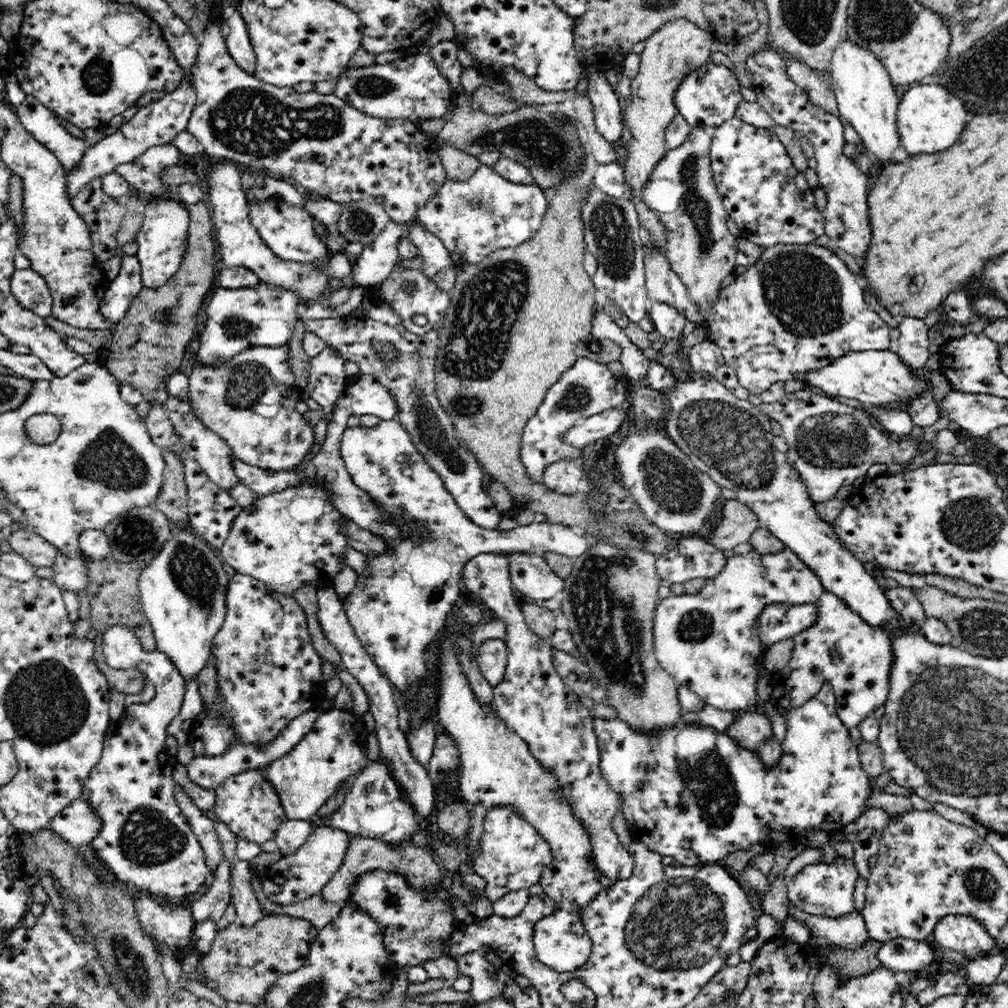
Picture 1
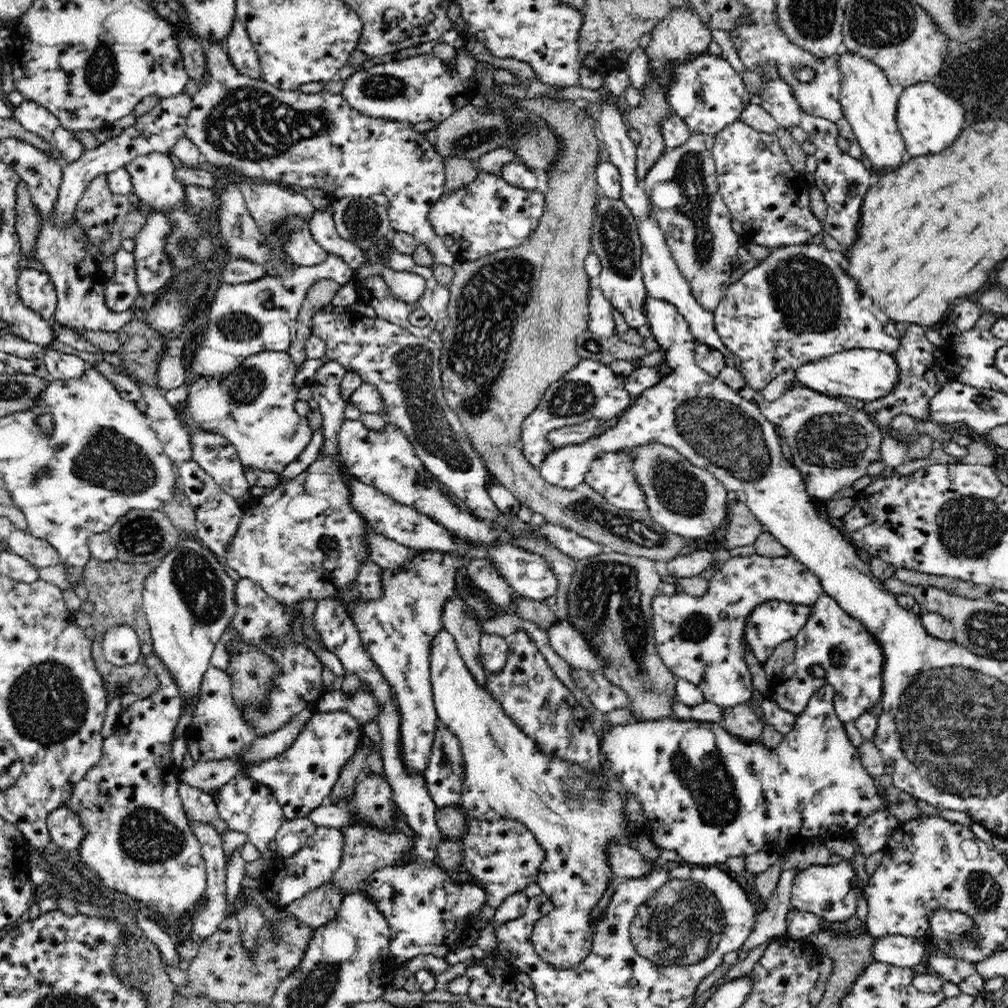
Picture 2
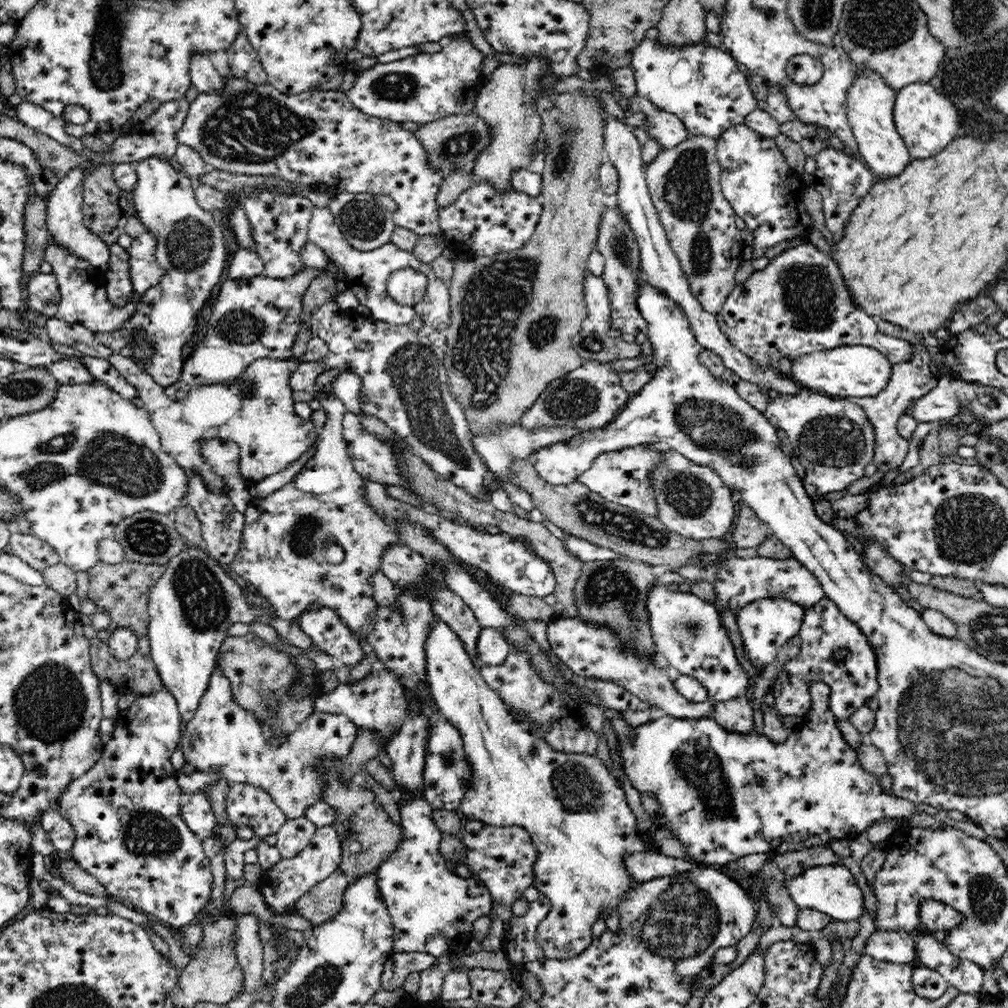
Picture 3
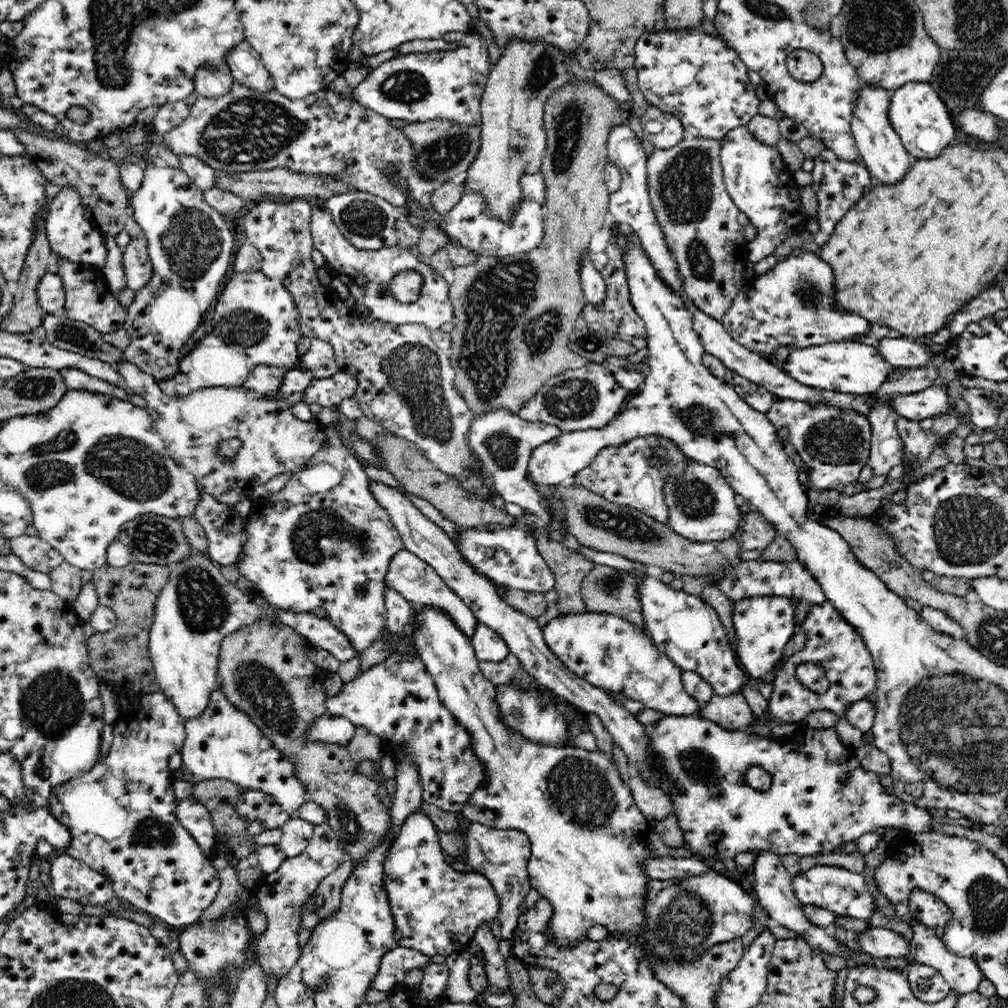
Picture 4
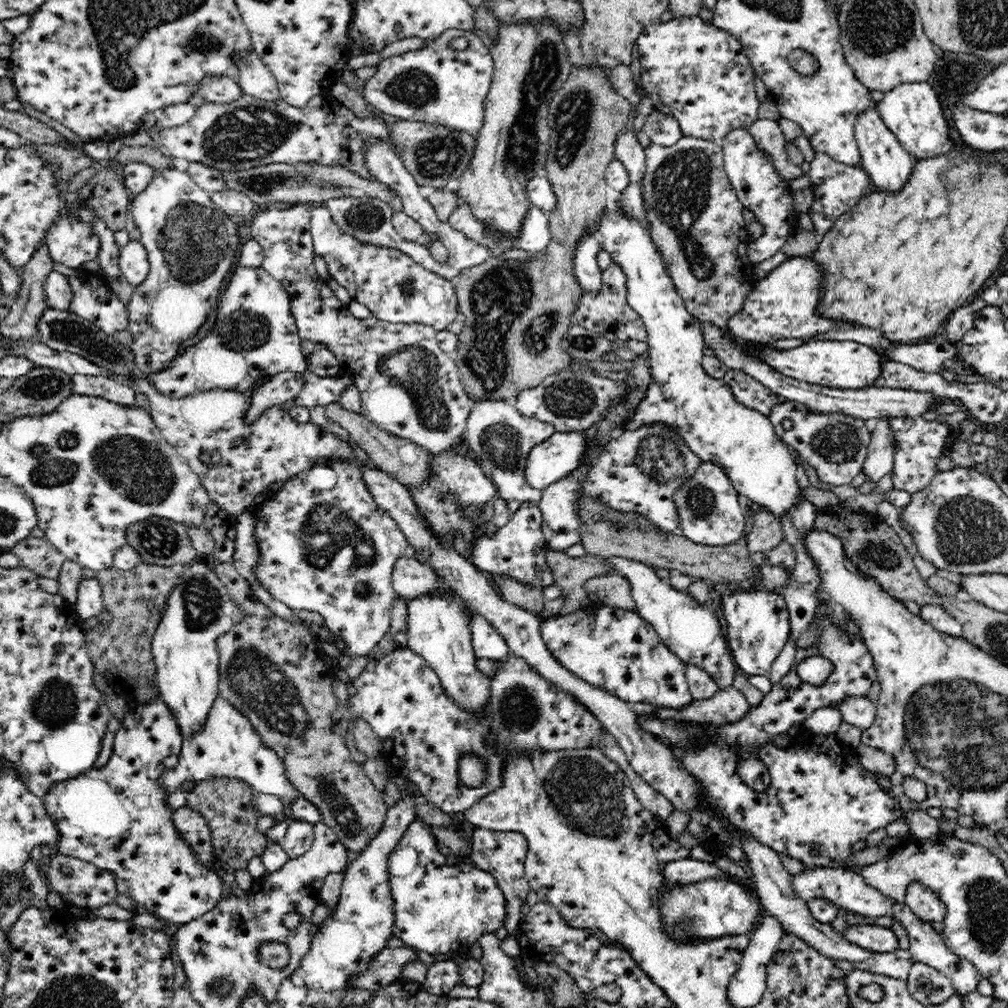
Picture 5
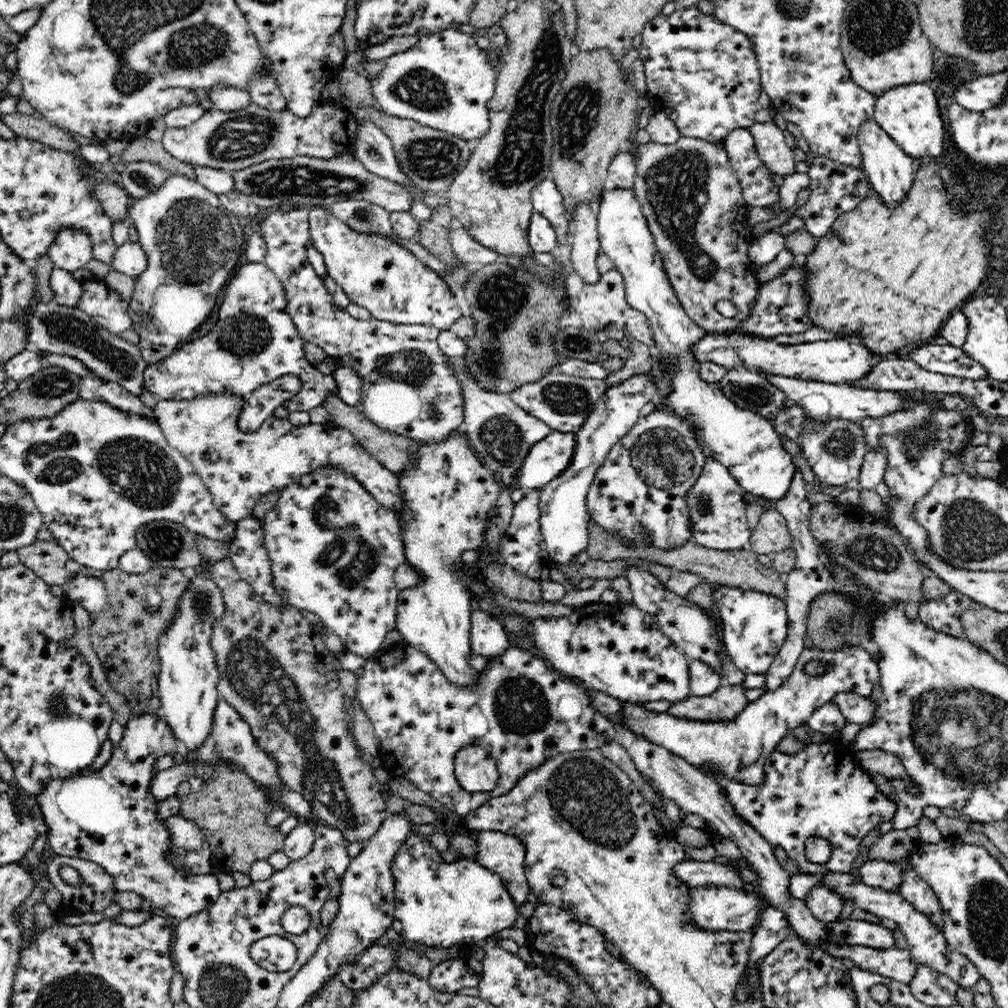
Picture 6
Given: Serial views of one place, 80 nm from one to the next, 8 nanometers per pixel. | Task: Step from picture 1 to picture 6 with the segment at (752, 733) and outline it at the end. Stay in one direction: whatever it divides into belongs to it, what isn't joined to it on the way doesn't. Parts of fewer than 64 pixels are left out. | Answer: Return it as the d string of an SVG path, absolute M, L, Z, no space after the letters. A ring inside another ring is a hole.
M723 685L710 696L692 696L668 708L668 714L682 720L730 722L738 718L749 701L740 685Z

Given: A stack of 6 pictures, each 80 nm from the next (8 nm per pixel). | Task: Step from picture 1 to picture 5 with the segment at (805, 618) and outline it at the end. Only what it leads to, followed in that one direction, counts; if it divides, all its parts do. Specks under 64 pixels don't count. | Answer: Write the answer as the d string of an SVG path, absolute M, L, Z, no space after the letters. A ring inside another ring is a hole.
M719 589L721 616L726 620L727 645L741 673L768 676L776 657L791 634L791 615L782 594L770 591L744 591L729 594Z

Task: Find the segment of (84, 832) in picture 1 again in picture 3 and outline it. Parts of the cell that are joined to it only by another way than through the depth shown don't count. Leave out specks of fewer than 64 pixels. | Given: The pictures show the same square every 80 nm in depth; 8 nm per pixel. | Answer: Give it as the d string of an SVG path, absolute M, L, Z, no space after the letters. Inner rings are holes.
M56 807L44 811L39 821L57 851L71 850L76 840L74 825Z

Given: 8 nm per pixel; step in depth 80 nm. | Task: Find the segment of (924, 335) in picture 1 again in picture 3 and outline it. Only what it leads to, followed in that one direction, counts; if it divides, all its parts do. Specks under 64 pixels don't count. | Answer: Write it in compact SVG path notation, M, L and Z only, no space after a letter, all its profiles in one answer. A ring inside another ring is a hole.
M912 344L912 358L906 362L893 365L891 380L876 396L867 396L864 399L850 397L850 402L858 404L867 413L875 429L875 458L874 466L878 472L888 472L904 462L908 454L908 440L897 431L898 419L907 412L926 393L929 393L938 384L943 369L938 369L934 361L930 360L928 351L921 344Z

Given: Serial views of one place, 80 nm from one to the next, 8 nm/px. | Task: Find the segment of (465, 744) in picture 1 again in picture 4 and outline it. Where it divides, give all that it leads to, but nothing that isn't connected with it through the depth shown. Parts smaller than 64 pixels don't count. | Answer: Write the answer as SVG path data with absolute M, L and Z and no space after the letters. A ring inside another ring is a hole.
M423 604L419 606L419 615L415 616L415 621L416 651L420 653L426 671L433 676L441 703L471 736L472 754L480 759L485 775L485 784L473 793L461 813L469 822L478 822L498 830L520 829L528 835L531 855L527 873L531 888L537 890L540 897L549 900L554 909L547 928L547 936L552 943L558 947L569 947L578 941L588 940L588 930L600 924L610 934L618 932L626 938L636 936L640 944L647 930L644 925L644 896L649 882L640 862L656 856L690 858L693 856L692 850L687 846L671 849L661 844L660 838L653 832L654 823L642 814L631 789L622 782L616 764L602 751L554 747L528 740L520 733L512 733L512 729L504 725L504 718L500 717L499 704L496 703L497 688L480 671L480 662L475 656L471 638L460 630L448 613Z

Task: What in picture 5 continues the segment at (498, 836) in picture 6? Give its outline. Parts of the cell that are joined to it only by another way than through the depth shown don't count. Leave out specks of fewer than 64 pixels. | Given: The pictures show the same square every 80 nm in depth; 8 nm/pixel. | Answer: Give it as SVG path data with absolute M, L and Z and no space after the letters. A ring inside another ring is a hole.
M474 828L471 835L471 860L476 867L489 872L498 881L498 887L506 897L506 918L504 928L508 937L515 937L519 930L522 914L522 904L526 903L526 896L531 890L529 880L525 877L525 863L527 861L528 843L526 837L518 832L502 832L486 828Z

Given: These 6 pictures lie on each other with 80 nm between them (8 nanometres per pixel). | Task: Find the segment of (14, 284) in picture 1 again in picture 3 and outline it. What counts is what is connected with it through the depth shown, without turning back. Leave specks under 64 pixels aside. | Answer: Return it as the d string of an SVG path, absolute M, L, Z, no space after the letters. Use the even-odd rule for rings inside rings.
M51 273L30 274L23 294L28 297L27 305L36 314L42 313L48 319L56 317L60 304L60 289L56 277Z

